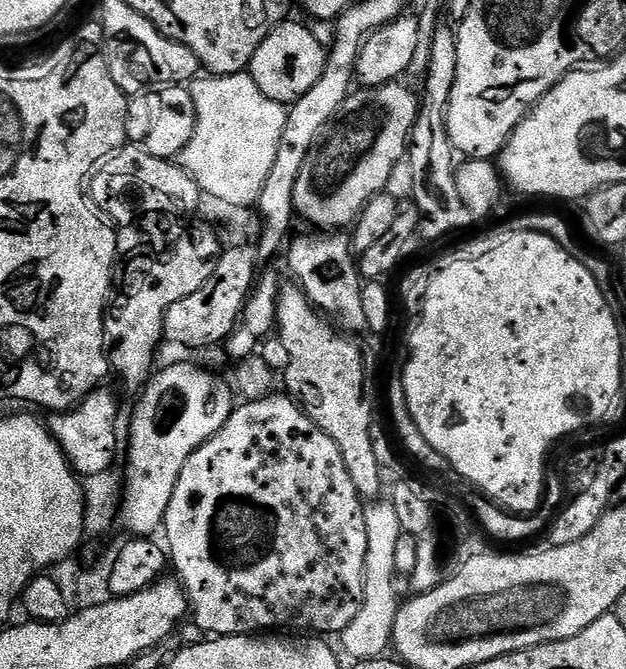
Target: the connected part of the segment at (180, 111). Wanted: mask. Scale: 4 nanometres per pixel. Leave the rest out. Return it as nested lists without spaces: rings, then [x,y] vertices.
[[[169,85],[160,91],[148,90],[135,95],[129,103],[127,116],[129,141],[144,147],[151,156],[164,159],[177,157],[189,144],[195,129],[196,107],[191,91],[183,85]]]

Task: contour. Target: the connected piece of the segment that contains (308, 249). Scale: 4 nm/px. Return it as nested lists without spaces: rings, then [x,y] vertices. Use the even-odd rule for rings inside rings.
[[[344,234],[312,235],[316,236],[293,239],[287,249],[286,257],[288,256],[288,264],[296,275],[293,276],[295,283],[299,284],[316,311],[333,328],[339,328],[345,334],[363,333],[368,323],[362,310],[362,277],[351,239]]]

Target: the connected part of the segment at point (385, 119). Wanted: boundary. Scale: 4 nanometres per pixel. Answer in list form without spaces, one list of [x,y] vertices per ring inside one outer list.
[[[393,82],[383,84],[377,88],[361,87],[360,92],[353,91],[348,99],[344,101],[344,105],[336,111],[336,116],[327,124],[318,134],[318,138],[314,142],[314,146],[310,146],[310,154],[306,154],[306,162],[302,162],[302,171],[298,174],[298,182],[294,182],[294,212],[297,217],[300,216],[308,224],[313,224],[316,230],[344,230],[344,227],[355,225],[361,210],[366,206],[366,202],[370,202],[370,198],[380,195],[389,187],[388,183],[392,180],[392,171],[396,168],[396,163],[405,159],[412,134],[412,127],[416,122],[416,116],[420,113],[421,101],[404,85],[404,82]]]

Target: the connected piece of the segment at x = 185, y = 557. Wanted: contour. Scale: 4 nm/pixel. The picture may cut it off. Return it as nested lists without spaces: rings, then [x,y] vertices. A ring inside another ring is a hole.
[[[273,394],[263,396],[261,400],[250,400],[233,407],[232,413],[228,421],[222,426],[222,430],[218,430],[218,434],[214,434],[210,439],[200,447],[194,454],[190,454],[190,458],[182,466],[182,470],[178,474],[178,486],[174,486],[174,494],[170,498],[170,506],[166,506],[166,518],[162,525],[162,536],[168,539],[166,543],[167,551],[170,553],[170,564],[176,572],[175,579],[179,580],[184,595],[188,598],[188,607],[190,609],[191,619],[196,619],[196,624],[202,631],[208,632],[209,637],[218,636],[251,636],[259,633],[261,630],[291,630],[296,634],[328,634],[324,632],[332,632],[338,634],[342,630],[346,630],[346,626],[350,626],[350,622],[354,622],[354,618],[358,618],[358,610],[364,601],[362,594],[362,582],[364,581],[364,567],[366,566],[366,522],[364,521],[364,504],[362,498],[358,494],[358,490],[354,486],[354,482],[350,478],[350,470],[346,468],[346,462],[342,462],[342,450],[338,450],[338,446],[334,442],[334,438],[330,438],[330,434],[326,434],[321,430],[313,420],[304,413],[303,408],[291,395]]]

